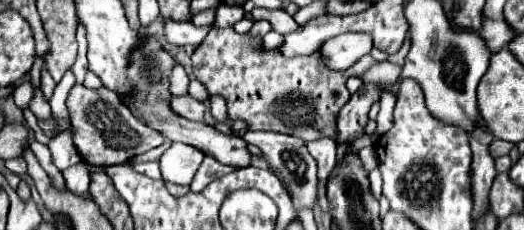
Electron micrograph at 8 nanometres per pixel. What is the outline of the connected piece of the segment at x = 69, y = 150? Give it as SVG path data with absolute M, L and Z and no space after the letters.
M67 129L63 133L63 139L51 139L49 149L51 149L51 155L53 155L53 163L59 171L83 161L81 155L75 151L75 145L71 143L71 129Z

